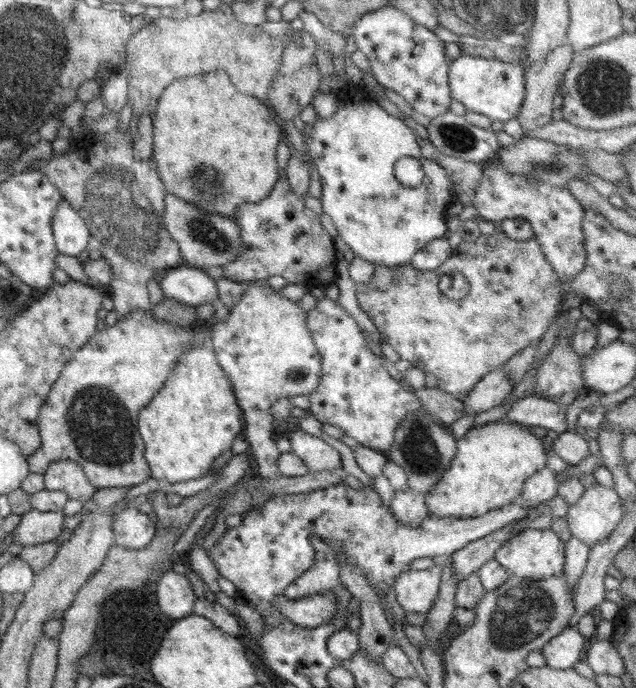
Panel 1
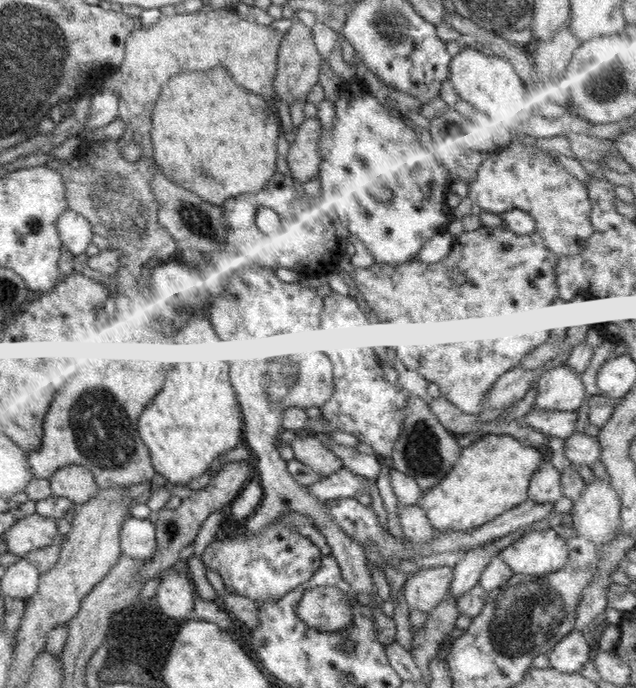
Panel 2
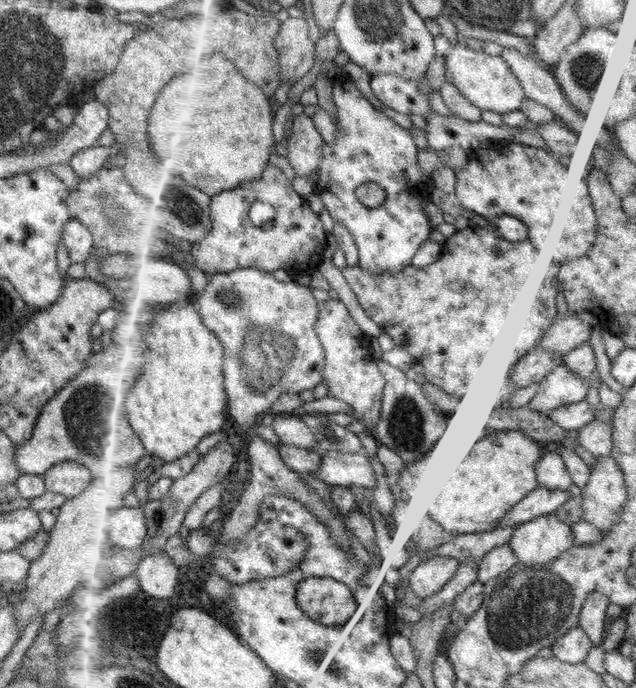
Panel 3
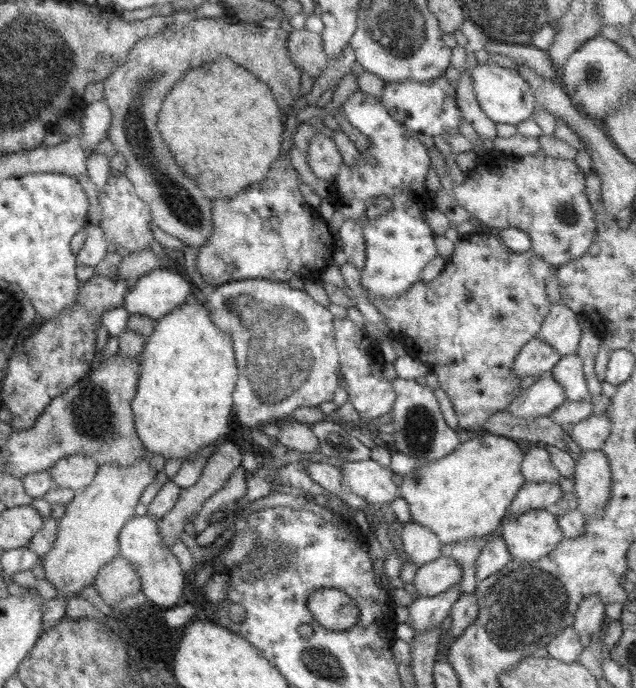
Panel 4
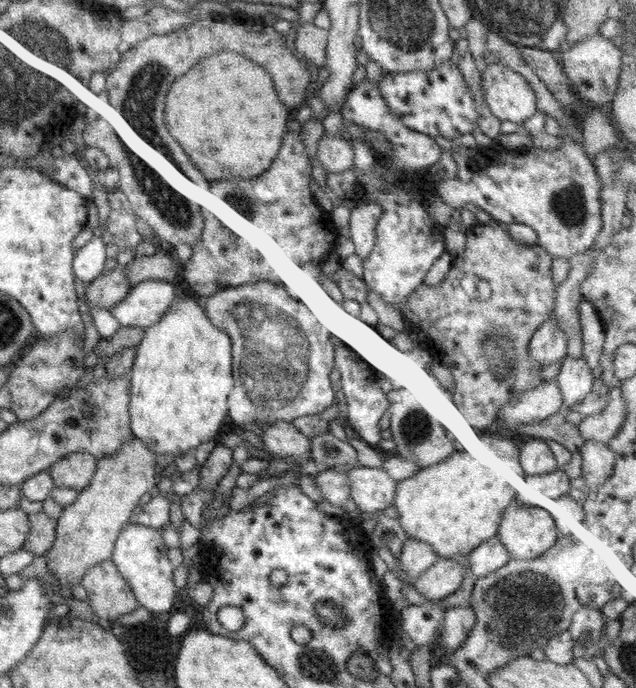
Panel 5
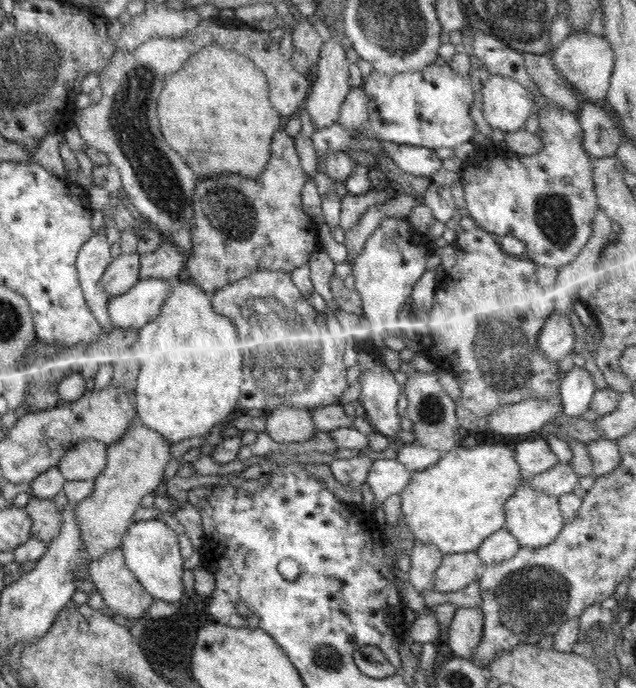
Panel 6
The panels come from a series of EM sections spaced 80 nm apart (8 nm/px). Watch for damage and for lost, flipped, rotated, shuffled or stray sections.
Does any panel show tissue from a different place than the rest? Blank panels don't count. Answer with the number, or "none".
none

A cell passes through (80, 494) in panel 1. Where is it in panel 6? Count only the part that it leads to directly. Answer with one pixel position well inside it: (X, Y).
(87, 461)

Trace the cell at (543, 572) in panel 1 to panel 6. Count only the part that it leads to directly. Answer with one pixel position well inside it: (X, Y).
(534, 519)

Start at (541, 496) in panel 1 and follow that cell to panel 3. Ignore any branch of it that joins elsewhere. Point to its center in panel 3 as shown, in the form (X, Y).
(552, 473)

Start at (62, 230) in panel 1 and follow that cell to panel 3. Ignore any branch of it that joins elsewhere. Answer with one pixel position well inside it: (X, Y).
(76, 239)

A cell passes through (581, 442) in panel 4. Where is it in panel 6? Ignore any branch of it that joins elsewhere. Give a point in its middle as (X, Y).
(627, 418)

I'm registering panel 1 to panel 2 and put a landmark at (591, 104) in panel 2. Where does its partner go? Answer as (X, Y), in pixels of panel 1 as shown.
(588, 111)

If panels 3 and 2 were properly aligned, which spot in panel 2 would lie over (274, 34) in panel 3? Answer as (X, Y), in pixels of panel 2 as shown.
(281, 41)

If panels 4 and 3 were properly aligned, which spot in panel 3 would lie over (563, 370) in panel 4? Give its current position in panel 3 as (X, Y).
(573, 369)

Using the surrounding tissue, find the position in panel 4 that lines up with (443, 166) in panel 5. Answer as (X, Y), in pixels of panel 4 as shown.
(437, 173)

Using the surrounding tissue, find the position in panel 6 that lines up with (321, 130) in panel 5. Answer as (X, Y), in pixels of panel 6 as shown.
(311, 136)

